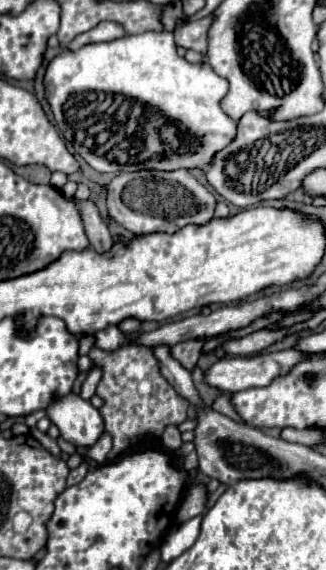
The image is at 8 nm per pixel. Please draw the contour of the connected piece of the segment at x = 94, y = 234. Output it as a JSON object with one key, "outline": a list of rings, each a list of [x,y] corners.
{"outline":[[[87,199],[87,213],[83,213],[83,217],[87,217],[87,223],[83,223],[83,227],[85,227],[91,249],[107,251],[113,243],[113,235],[109,233],[105,221],[99,215],[97,205],[91,199]]]}

